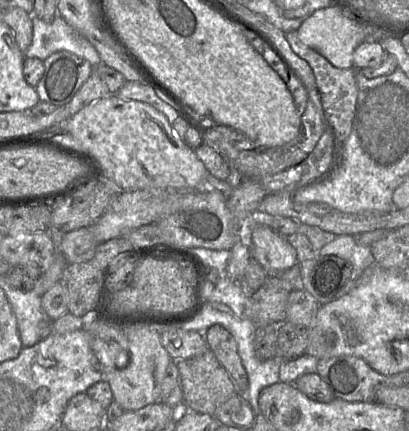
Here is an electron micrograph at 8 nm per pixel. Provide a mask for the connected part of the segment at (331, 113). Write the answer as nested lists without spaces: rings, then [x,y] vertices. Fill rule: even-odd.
[[[297,31],[286,33],[286,38],[293,51],[311,66],[318,90],[321,95],[322,107],[328,126],[334,135],[336,154],[337,148],[342,146],[348,139],[356,111],[356,103],[358,98],[358,87],[356,83],[356,71],[360,69],[337,68],[331,64],[324,56],[314,49],[303,44],[297,34]]]

